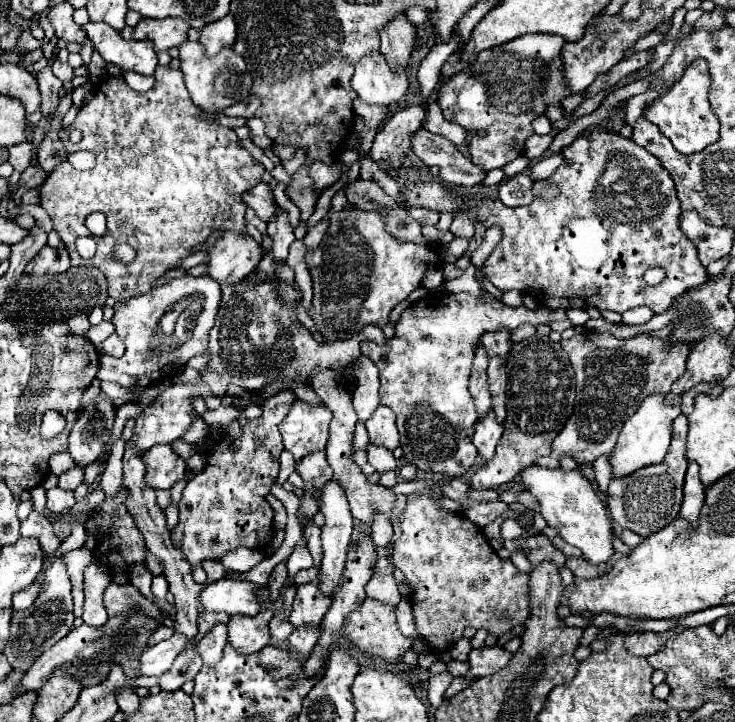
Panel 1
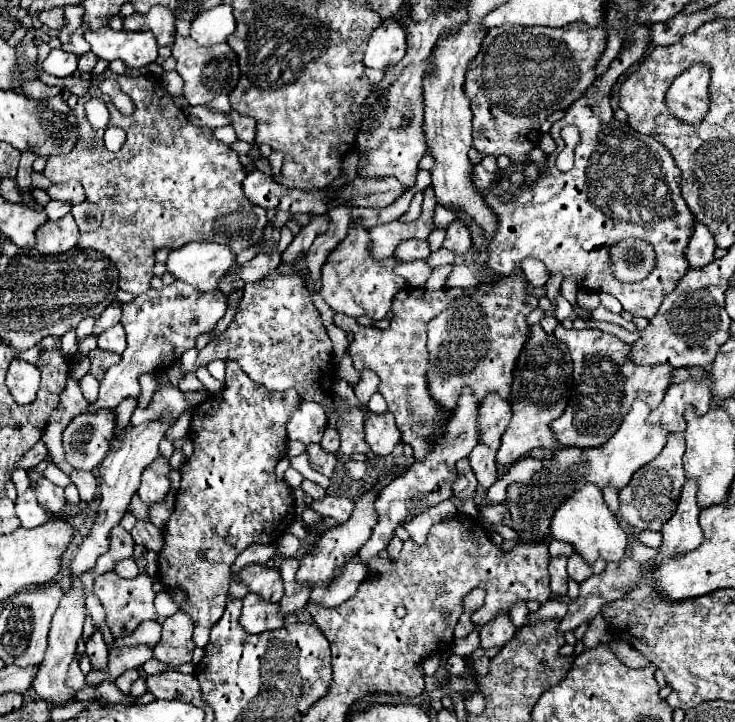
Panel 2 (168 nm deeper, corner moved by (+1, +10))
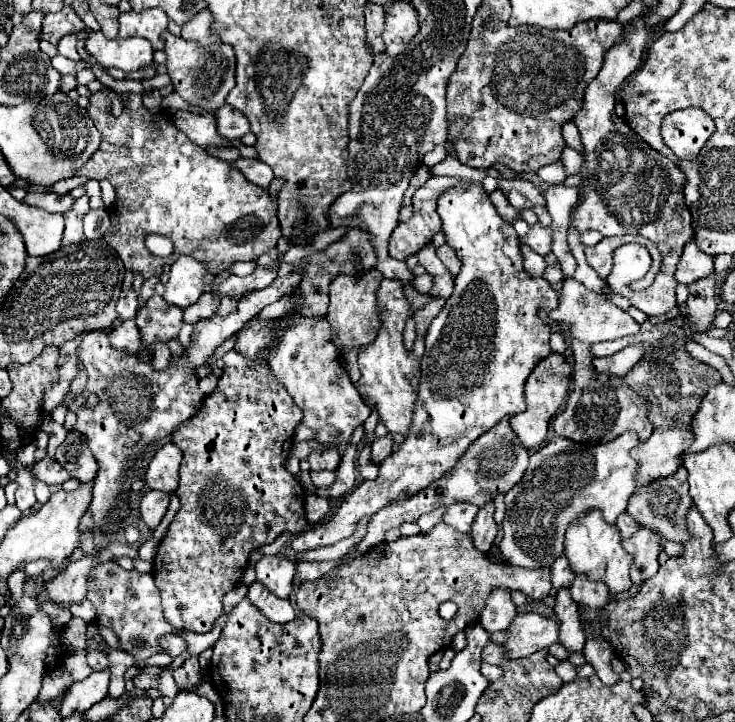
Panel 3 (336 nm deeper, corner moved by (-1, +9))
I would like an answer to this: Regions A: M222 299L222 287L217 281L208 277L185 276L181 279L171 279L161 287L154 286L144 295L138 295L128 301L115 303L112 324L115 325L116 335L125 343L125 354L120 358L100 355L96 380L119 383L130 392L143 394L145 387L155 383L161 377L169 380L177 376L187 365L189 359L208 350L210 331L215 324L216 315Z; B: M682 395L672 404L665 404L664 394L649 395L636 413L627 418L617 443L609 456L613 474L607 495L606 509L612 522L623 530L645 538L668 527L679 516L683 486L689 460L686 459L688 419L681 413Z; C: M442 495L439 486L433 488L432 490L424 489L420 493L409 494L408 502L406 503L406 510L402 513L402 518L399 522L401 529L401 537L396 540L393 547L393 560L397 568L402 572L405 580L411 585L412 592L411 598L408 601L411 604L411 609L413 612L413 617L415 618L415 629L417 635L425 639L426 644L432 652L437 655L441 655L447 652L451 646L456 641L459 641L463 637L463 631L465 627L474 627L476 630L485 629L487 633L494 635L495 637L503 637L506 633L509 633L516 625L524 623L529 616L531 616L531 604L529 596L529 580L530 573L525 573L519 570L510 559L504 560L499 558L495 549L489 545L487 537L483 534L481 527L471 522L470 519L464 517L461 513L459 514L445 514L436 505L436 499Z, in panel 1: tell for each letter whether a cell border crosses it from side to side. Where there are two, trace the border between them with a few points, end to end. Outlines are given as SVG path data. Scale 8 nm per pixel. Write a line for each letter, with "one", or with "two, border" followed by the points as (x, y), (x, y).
A: one
B: two, border (681, 414), (671, 423), (671, 438), (662, 462), (643, 466), (626, 477), (613, 478)
C: one

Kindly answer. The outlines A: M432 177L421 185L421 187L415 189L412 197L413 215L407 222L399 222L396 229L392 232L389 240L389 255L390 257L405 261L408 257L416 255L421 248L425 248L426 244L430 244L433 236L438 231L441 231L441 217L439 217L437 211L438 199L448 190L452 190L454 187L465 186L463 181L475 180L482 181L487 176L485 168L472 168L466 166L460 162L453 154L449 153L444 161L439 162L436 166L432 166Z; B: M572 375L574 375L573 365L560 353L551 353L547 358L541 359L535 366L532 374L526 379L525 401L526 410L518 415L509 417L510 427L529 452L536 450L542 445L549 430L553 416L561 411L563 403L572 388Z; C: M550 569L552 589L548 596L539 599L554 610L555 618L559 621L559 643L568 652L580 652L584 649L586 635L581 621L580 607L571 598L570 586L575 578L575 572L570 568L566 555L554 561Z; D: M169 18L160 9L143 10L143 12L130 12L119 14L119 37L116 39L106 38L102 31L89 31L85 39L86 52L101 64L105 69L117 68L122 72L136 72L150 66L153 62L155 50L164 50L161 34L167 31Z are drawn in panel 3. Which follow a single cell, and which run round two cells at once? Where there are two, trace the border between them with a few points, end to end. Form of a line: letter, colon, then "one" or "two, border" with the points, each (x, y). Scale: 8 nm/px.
A: two, border (432, 176), (457, 176), (462, 181)
B: one
C: two, border (568, 589), (563, 586), (554, 595), (553, 608)
D: two, border (119, 37), (134, 35), (144, 37), (154, 51)

